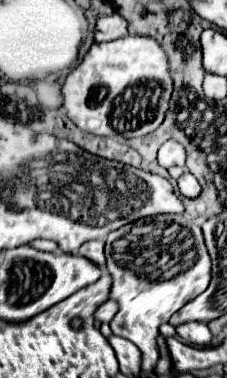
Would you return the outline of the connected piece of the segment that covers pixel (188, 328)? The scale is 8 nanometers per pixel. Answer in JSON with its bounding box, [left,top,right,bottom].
[177,322,211,346]

